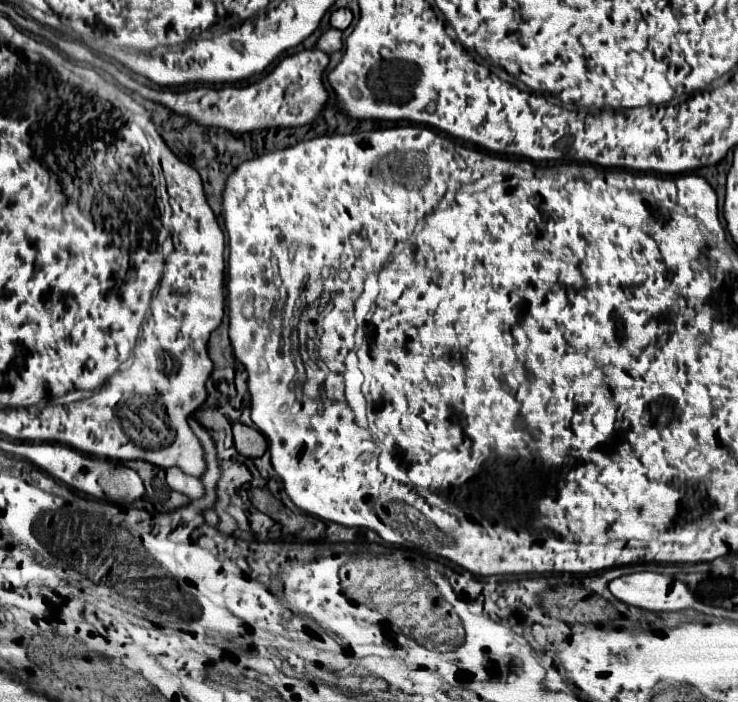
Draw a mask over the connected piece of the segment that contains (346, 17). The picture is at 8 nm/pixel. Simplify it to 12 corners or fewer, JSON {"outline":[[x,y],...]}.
{"outline":[[348,8],[332,12],[330,24],[338,30],[346,30],[352,22]]}

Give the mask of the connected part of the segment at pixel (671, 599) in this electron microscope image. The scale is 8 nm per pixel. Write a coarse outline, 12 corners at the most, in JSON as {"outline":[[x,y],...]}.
{"outline":[[636,572],[610,592],[644,610],[708,614],[688,586],[666,574]]}

